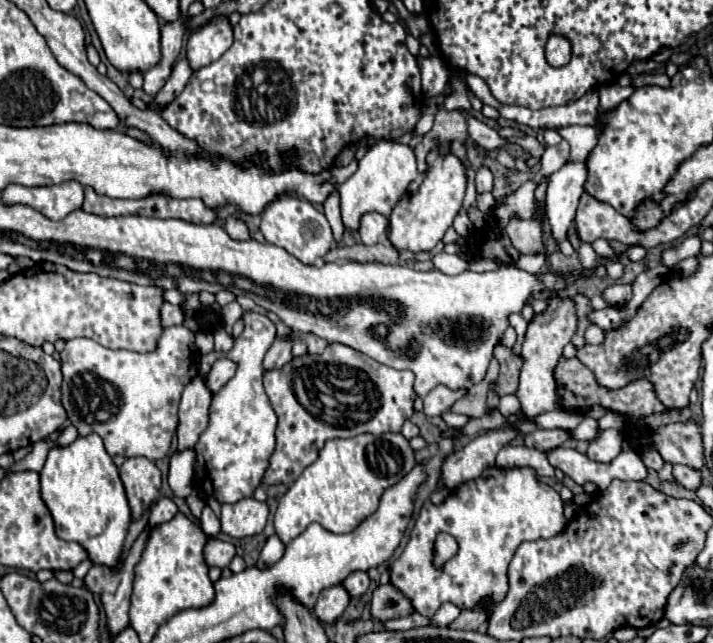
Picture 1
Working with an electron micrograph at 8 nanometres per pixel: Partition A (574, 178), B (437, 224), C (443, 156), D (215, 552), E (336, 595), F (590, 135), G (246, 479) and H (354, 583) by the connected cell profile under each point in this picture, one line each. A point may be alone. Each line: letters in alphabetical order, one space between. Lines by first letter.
A
B C
D
E
F
G
H

